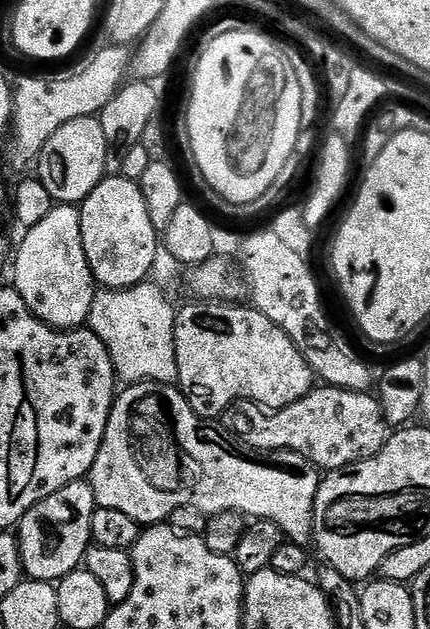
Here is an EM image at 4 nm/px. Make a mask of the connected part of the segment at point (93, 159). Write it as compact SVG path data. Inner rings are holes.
M85 116L74 118L42 147L42 153L36 161L37 179L52 194L52 198L58 204L81 205L82 201L96 190L96 186L107 175L106 159L108 158L108 138L104 138L104 126L98 116Z

